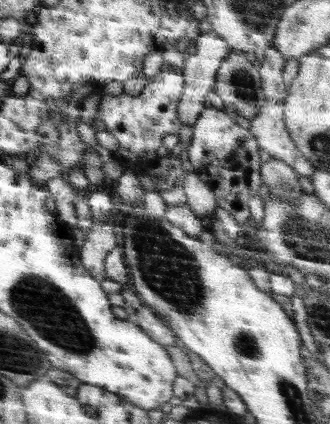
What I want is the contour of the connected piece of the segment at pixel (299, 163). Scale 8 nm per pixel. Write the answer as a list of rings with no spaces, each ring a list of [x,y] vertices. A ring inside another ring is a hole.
[[[280,101],[276,105],[266,103],[250,121],[251,133],[258,141],[259,148],[266,151],[272,159],[287,163],[296,173],[311,180],[314,168],[302,152],[297,150],[296,143],[285,127],[283,116],[284,105]]]

